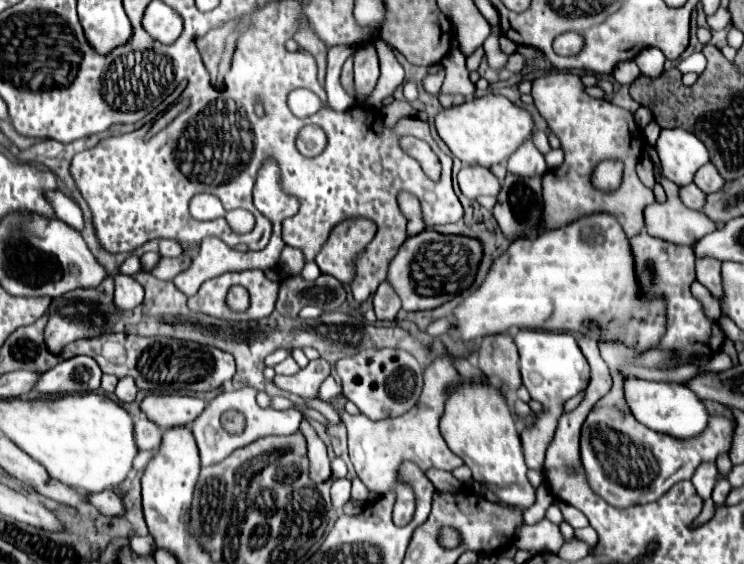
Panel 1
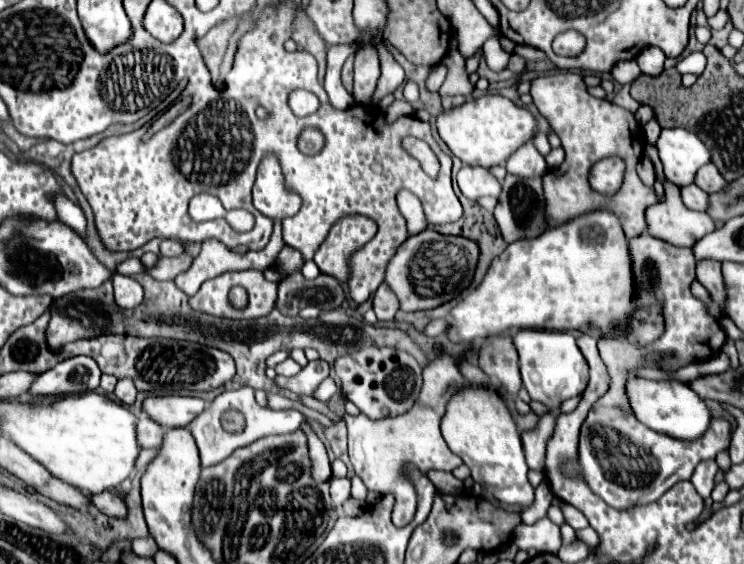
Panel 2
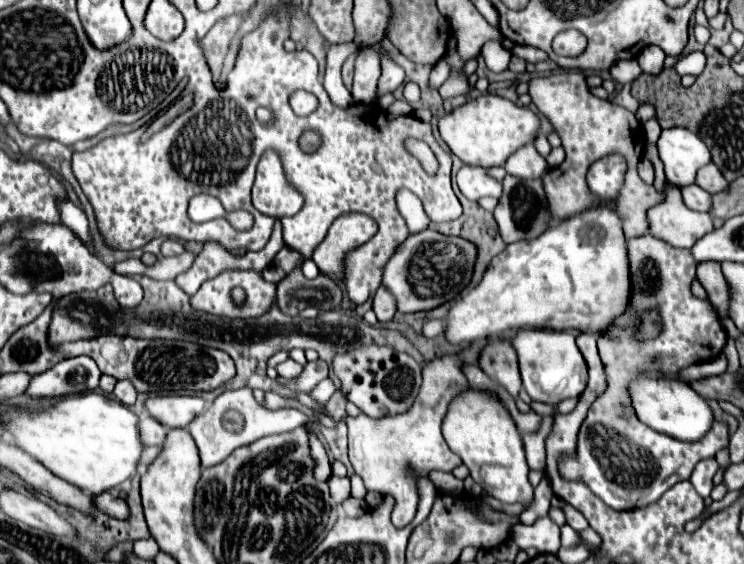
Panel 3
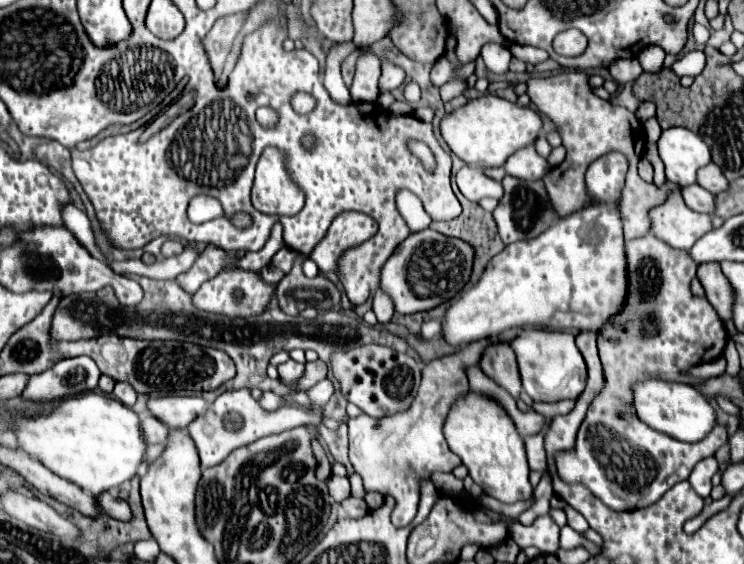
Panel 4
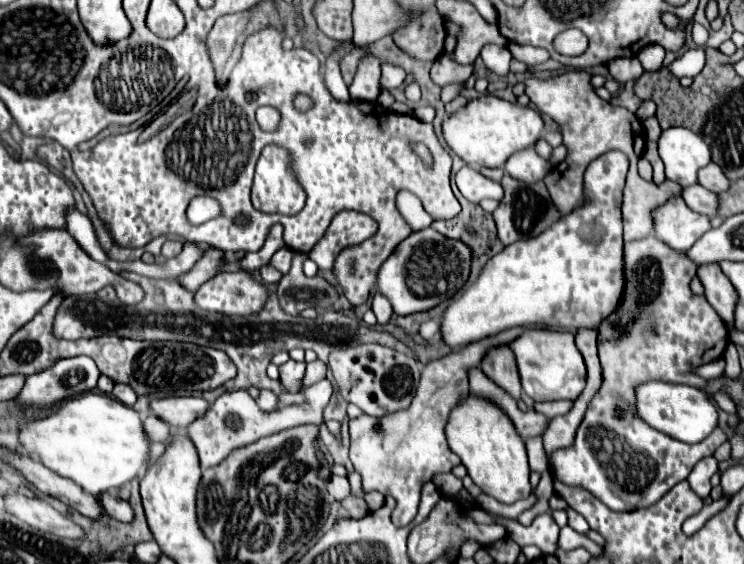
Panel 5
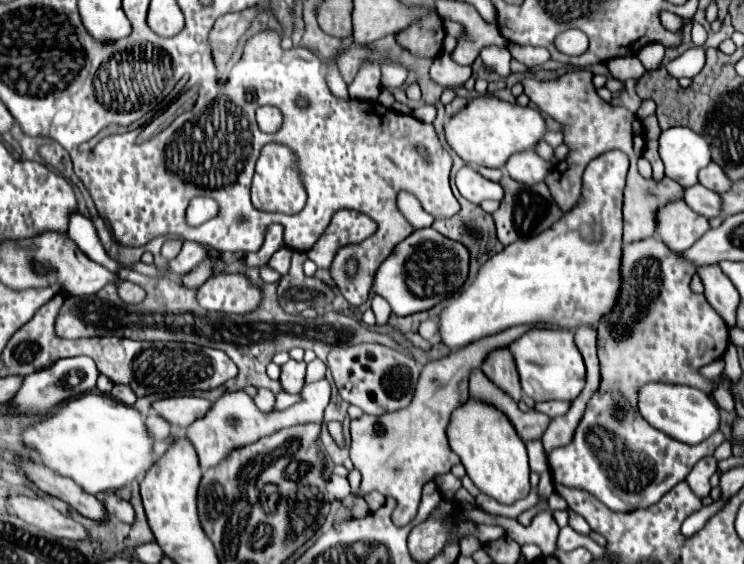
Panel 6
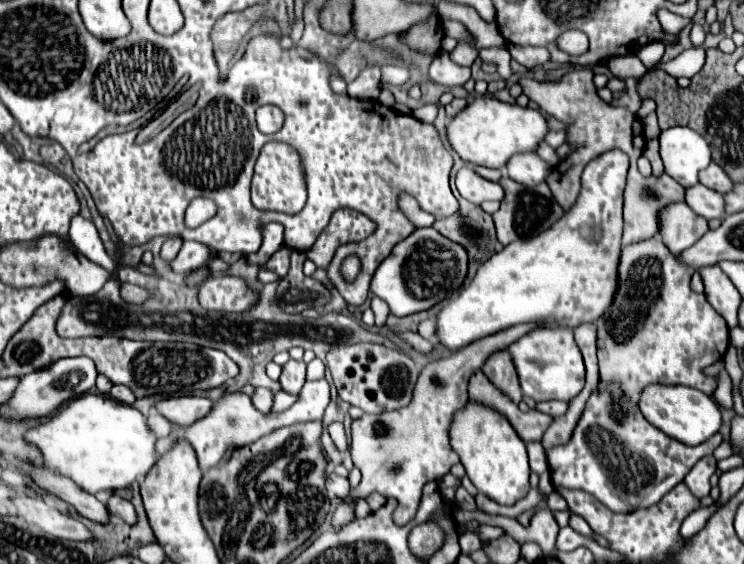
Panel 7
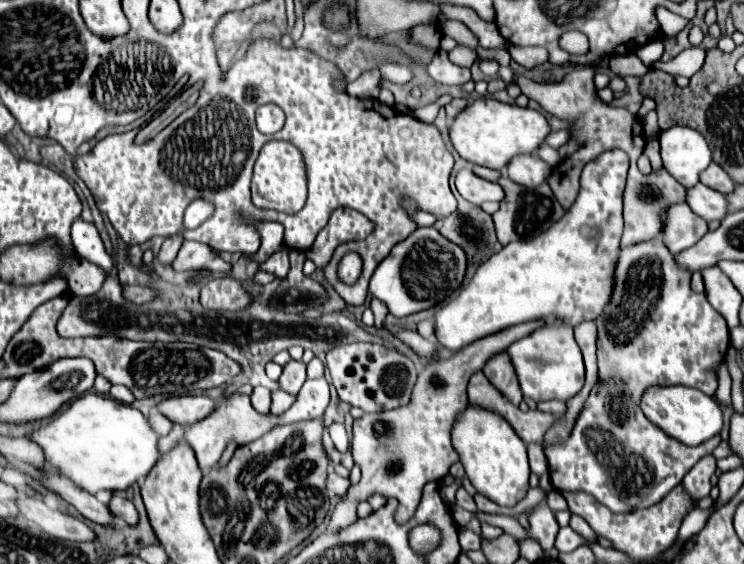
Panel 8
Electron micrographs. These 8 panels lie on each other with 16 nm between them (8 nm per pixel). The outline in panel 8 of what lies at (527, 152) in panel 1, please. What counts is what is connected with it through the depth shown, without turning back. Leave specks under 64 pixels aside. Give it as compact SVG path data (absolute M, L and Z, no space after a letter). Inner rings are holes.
M516 156L512 164L508 164L508 178L520 186L536 188L550 176L550 166L538 156Z

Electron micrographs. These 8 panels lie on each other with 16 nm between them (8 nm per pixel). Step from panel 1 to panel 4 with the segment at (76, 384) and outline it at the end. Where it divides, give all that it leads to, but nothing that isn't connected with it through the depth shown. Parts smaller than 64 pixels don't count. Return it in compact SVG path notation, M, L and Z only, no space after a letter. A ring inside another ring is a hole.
M88 356L64 358L42 374L28 378L26 388L20 398L26 402L46 404L52 400L62 400L70 394L82 394L98 386L100 370Z

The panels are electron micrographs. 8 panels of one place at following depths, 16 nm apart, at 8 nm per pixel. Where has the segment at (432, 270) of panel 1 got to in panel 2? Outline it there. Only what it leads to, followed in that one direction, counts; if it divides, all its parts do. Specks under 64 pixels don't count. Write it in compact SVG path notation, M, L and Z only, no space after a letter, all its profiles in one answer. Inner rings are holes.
M426 228L420 234L408 236L406 242L398 248L398 252L386 266L384 284L396 294L400 310L404 312L432 310L456 298L472 282L476 260L478 248L470 240L464 240L460 236L444 236L436 230Z

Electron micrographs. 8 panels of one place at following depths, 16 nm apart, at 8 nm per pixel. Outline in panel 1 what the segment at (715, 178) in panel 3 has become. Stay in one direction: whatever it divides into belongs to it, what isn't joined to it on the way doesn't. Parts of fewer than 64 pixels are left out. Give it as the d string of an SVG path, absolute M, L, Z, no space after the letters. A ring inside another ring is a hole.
M708 162L708 164L704 164L704 166L696 172L694 184L696 184L698 188L702 188L706 194L712 194L712 192L718 192L720 188L724 188L726 180L720 176L720 172L716 170L716 166L714 166L712 162Z

